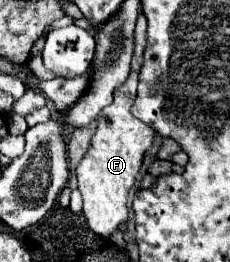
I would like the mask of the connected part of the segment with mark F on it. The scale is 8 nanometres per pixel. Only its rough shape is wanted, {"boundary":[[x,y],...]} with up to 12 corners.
{"boundary":[[146,18],[132,72],[98,114],[76,168],[86,224],[112,236],[156,130],[132,116]]}

